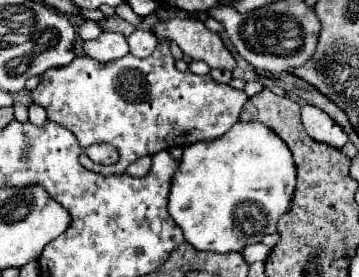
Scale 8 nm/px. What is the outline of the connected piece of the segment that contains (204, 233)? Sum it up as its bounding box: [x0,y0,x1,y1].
[168,123,296,253]

